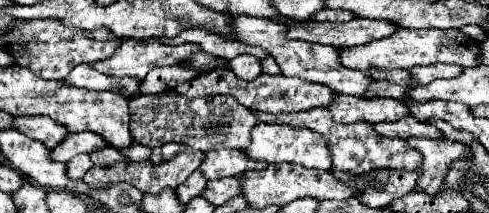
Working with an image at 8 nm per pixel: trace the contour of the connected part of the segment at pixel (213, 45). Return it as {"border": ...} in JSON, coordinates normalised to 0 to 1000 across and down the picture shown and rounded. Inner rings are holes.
{"border":[[[370,146],[370,164],[362,164],[362,183],[329,183],[333,202],[403,202],[411,211],[411,230],[427,258],[440,258],[440,268],[452,268],[452,277],[464,277],[472,286],[476,268],[485,258],[497,258],[497,249],[509,249],[509,258],[521,258],[526,277],[538,277],[546,258],[546,239],[538,239],[534,221],[517,221],[517,211],[501,211],[493,192],[468,192],[468,183],[452,183],[448,164],[436,164],[427,146]]]}

